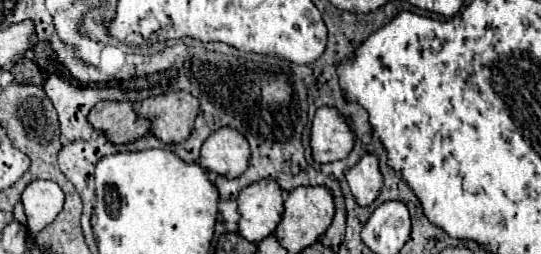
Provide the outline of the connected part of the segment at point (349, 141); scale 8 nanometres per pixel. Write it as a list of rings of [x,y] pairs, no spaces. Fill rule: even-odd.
[[[320,108],[312,120],[310,148],[318,164],[342,160],[354,146],[354,132],[336,108]]]

